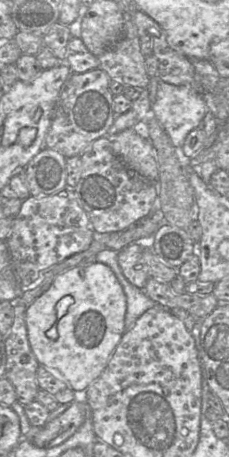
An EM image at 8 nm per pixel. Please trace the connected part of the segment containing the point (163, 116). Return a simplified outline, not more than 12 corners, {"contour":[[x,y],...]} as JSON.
{"contour":[[163,81],[151,106],[176,148],[207,112],[193,86]]}

